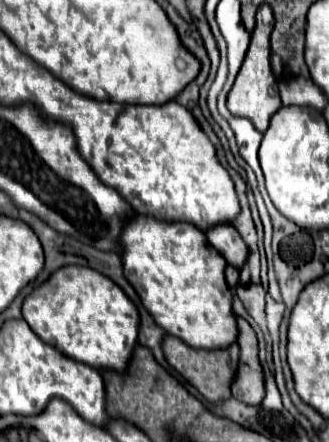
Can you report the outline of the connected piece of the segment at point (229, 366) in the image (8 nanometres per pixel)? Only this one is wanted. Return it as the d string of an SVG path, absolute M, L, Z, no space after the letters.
M165 335L161 347L163 347L163 353L165 353L167 363L177 373L181 373L207 401L219 403L219 401L223 401L223 399L227 399L231 395L229 393L229 385L235 379L237 359L239 359L239 347L237 347L237 343L231 343L225 349L207 351L207 349L193 349L185 341L181 341L181 339L173 337L173 335Z

